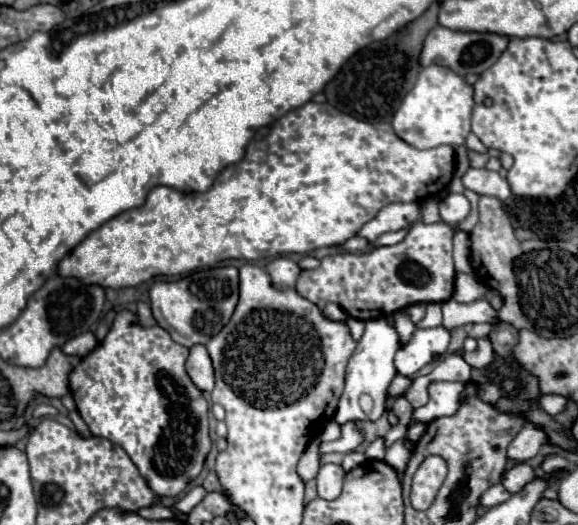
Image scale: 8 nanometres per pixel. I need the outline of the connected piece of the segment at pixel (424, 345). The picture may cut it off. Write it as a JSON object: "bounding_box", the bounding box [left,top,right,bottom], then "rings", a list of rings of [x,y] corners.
{"bounding_box":[395,327,451,375],"rings":[[[445,327],[417,329],[409,343],[403,343],[397,351],[395,369],[399,375],[413,375],[421,367],[432,362],[435,355],[444,353],[451,340],[451,333]]]}

